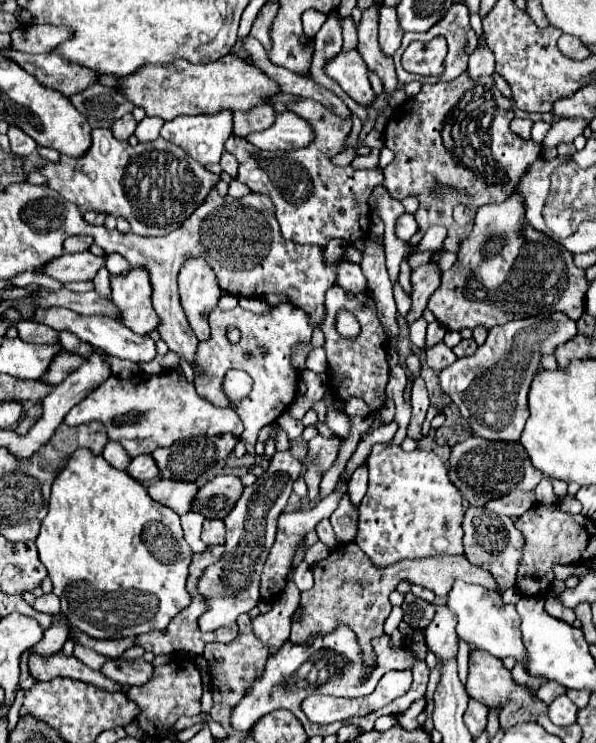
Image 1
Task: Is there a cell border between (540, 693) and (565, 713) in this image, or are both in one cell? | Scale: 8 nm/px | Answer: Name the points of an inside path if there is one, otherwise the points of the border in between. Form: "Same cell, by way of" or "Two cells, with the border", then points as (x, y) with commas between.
Two cells, with the border (547, 705), (550, 705), (553, 702), (553, 699), (556, 699), (558, 696), (561, 696), (562, 694), (566, 693)

